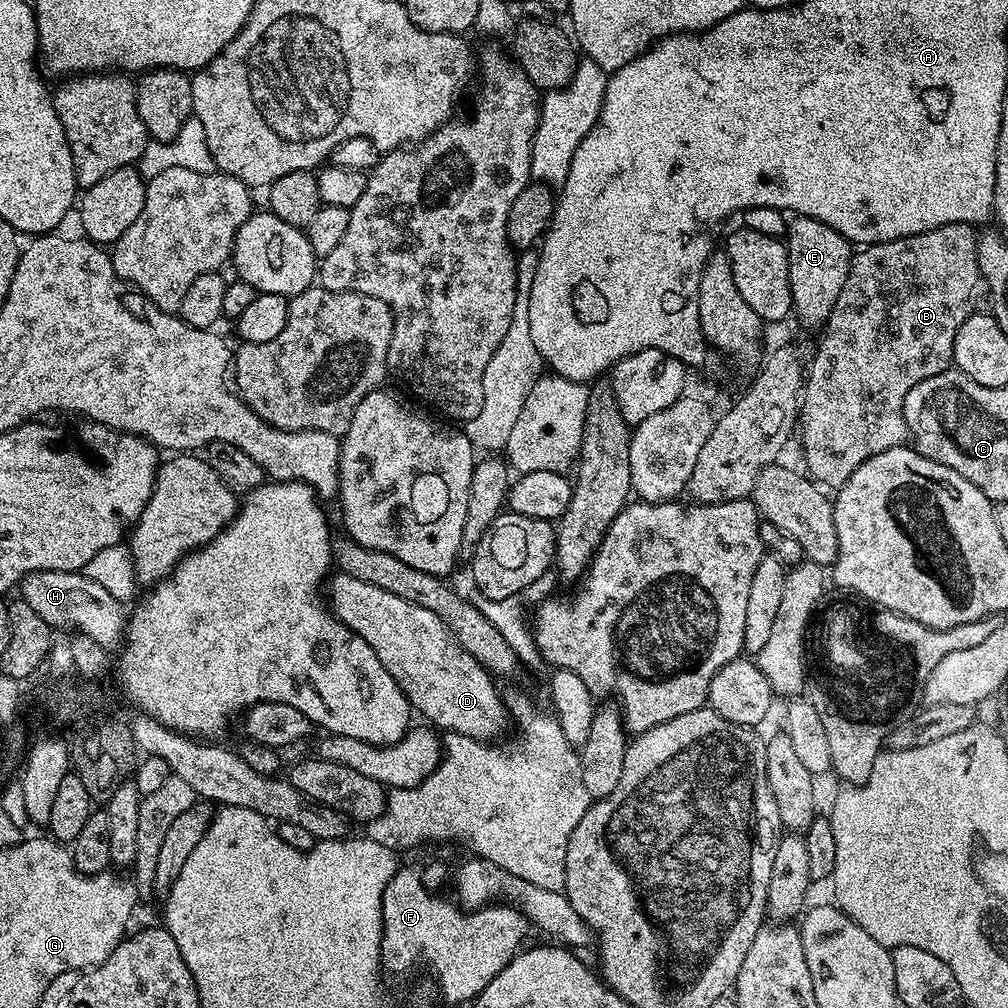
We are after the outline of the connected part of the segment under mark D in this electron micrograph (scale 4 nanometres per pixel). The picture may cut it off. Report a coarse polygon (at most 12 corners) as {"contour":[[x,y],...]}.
{"contour":[[351,576],[330,611],[409,705],[495,741],[510,708],[438,614]]}

